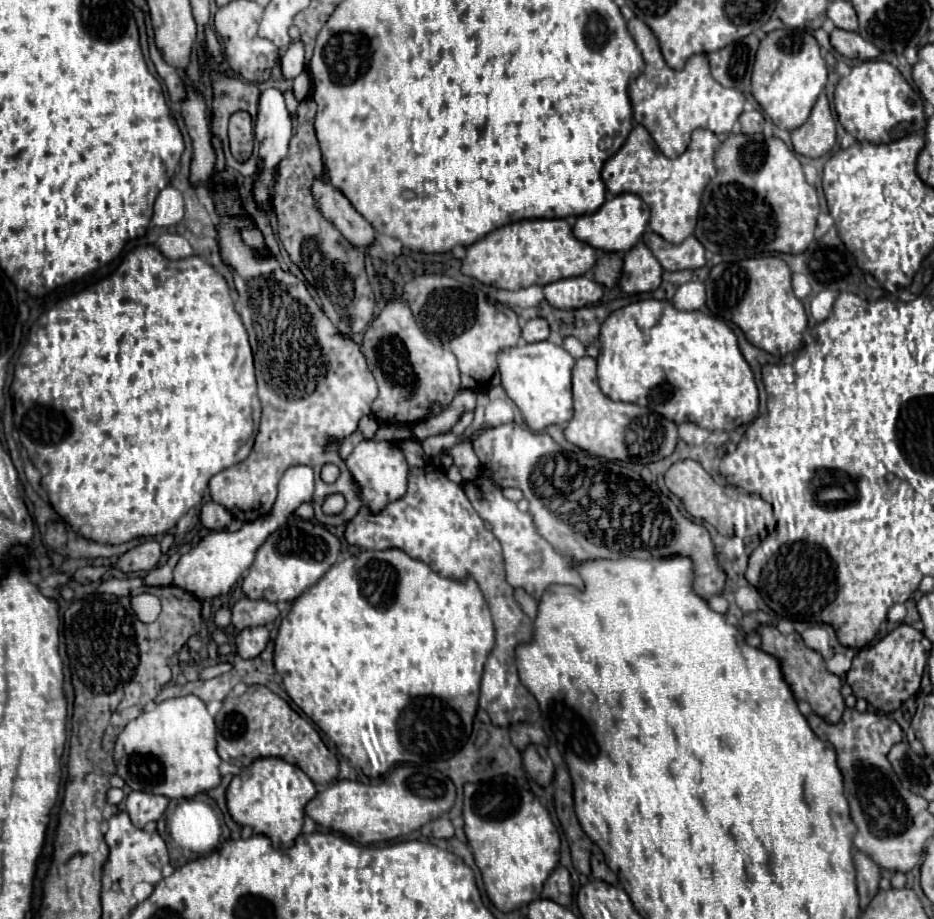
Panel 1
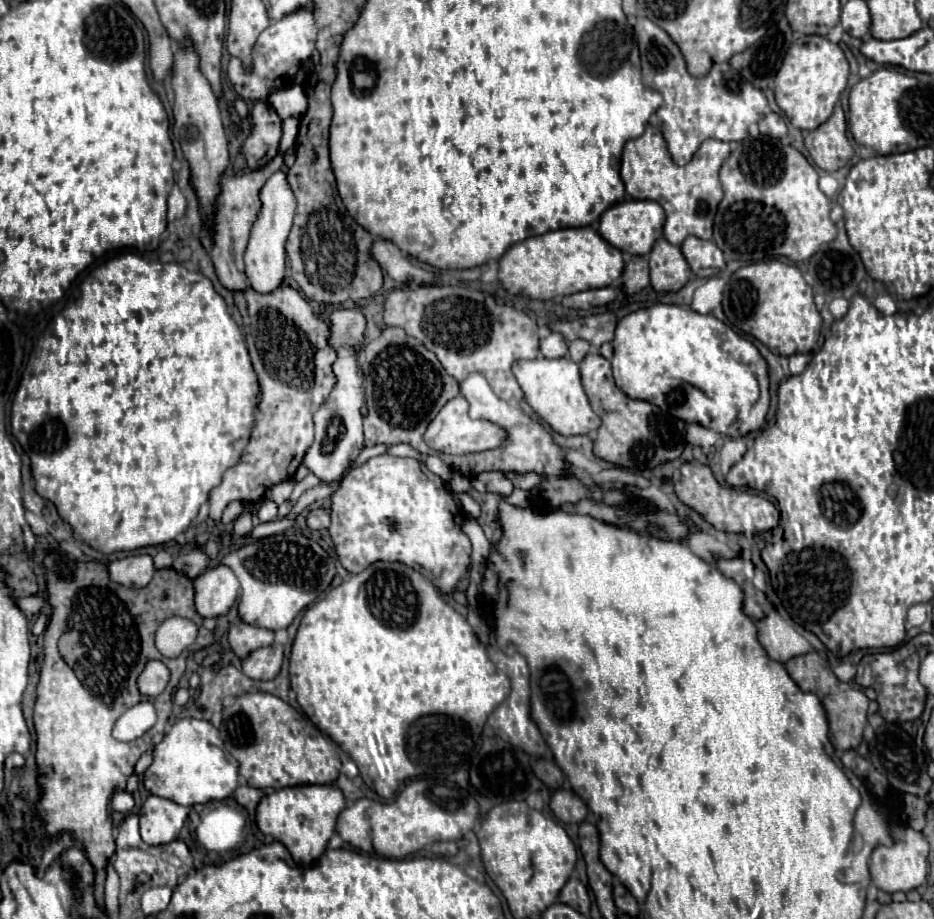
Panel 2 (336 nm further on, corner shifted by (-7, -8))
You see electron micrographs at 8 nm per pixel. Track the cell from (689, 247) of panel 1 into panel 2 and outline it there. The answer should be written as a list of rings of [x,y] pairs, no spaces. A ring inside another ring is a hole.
[[[688,237],[680,249],[696,277],[714,277],[726,267],[722,251],[712,241]]]

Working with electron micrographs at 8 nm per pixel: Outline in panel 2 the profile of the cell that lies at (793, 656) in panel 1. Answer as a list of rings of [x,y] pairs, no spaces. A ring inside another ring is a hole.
[[[816,651],[812,653],[806,653],[806,655],[798,655],[798,657],[792,657],[784,663],[788,675],[798,683],[798,687],[802,691],[810,691],[810,693],[816,693],[826,709],[826,715],[828,715],[828,725],[830,725],[830,739],[832,739],[832,745],[840,751],[846,751],[846,749],[856,749],[862,741],[862,731],[864,731],[864,725],[866,725],[866,711],[868,711],[868,697],[864,695],[864,691],[852,683],[840,683],[836,679],[836,675],[832,673],[830,665],[826,659],[822,659]]]

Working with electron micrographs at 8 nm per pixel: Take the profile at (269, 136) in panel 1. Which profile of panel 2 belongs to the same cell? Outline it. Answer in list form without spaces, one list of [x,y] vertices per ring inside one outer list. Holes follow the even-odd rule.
[[[276,171],[266,185],[260,189],[260,211],[258,219],[252,225],[250,231],[250,241],[244,253],[244,263],[246,263],[246,275],[250,279],[250,285],[260,291],[268,293],[274,291],[282,281],[284,281],[284,267],[286,267],[286,239],[292,229],[294,221],[294,211],[296,211],[296,195],[288,183],[288,177],[284,171]]]

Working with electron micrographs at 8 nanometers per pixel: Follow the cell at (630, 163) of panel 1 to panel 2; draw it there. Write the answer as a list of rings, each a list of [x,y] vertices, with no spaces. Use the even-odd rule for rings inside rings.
[[[648,125],[646,131],[626,143],[622,153],[622,167],[620,177],[624,181],[626,193],[632,199],[650,199],[658,201],[666,211],[664,223],[664,237],[672,245],[680,245],[688,235],[698,239],[712,239],[712,223],[716,215],[716,207],[722,199],[722,187],[718,181],[718,171],[722,161],[730,155],[730,145],[718,139],[706,139],[690,163],[678,167],[668,149],[662,133]]]

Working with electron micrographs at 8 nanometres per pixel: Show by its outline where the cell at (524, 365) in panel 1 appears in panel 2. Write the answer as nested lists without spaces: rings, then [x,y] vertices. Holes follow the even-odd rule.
[[[540,355],[532,361],[516,361],[512,371],[524,391],[526,403],[540,419],[544,419],[552,427],[552,431],[560,435],[584,435],[600,427],[600,417],[588,403],[588,397],[580,383],[578,365],[572,359],[546,359]]]

